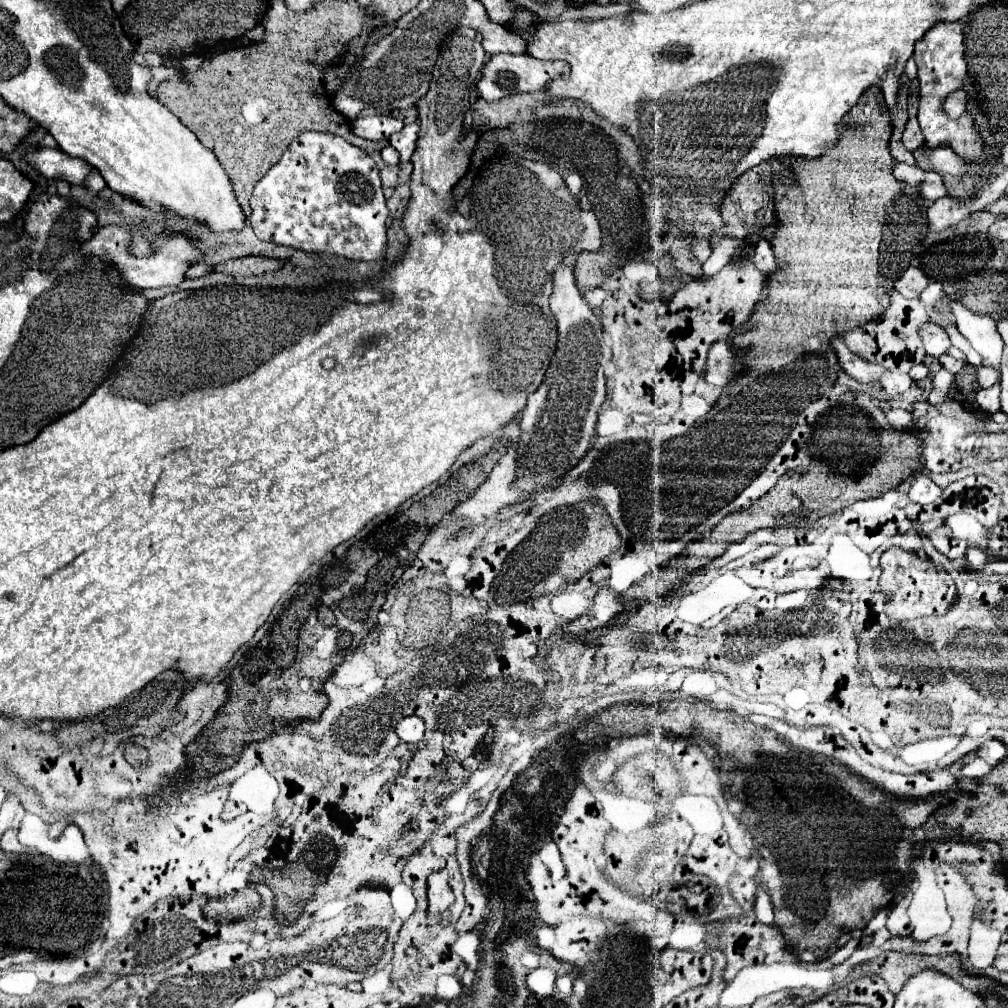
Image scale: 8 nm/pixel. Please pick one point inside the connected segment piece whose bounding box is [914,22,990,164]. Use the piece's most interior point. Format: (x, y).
(942, 68)

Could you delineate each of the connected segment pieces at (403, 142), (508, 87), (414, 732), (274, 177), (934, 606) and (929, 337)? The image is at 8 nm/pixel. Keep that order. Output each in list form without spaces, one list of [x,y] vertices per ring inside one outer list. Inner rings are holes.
[[[414,122],[414,124],[408,124],[408,126],[404,126],[400,132],[396,132],[396,134],[390,136],[390,144],[392,144],[392,146],[400,152],[400,156],[402,156],[402,162],[400,162],[400,164],[404,164],[404,162],[410,160],[414,148],[416,148],[418,130],[420,130],[420,128],[418,128],[418,122]]]
[[[526,52],[522,54],[494,54],[482,68],[482,78],[478,82],[478,94],[488,100],[500,100],[510,94],[520,94],[520,92],[534,92],[540,90],[542,86],[550,84],[554,78],[562,76],[568,72],[568,64],[564,62],[548,62],[548,60],[536,60],[534,56],[528,56]]]
[[[406,716],[396,724],[396,734],[404,742],[420,742],[424,736],[424,720],[418,716]]]
[[[304,132],[292,140],[284,156],[256,184],[252,200],[252,228],[260,240],[306,252],[340,254],[350,260],[380,260],[386,252],[388,206],[382,194],[376,162],[358,146],[330,132]]]
[[[890,548],[880,558],[882,568],[890,568],[890,576],[880,576],[880,592],[886,596],[884,612],[892,620],[910,620],[920,616],[940,616],[954,602],[956,586],[948,572],[942,572],[930,558],[920,558],[902,548]]]
[[[932,322],[924,324],[920,328],[920,338],[924,342],[926,354],[930,354],[934,358],[940,358],[950,348],[950,338],[948,338],[946,330],[942,326],[938,326],[938,324],[932,324]]]

